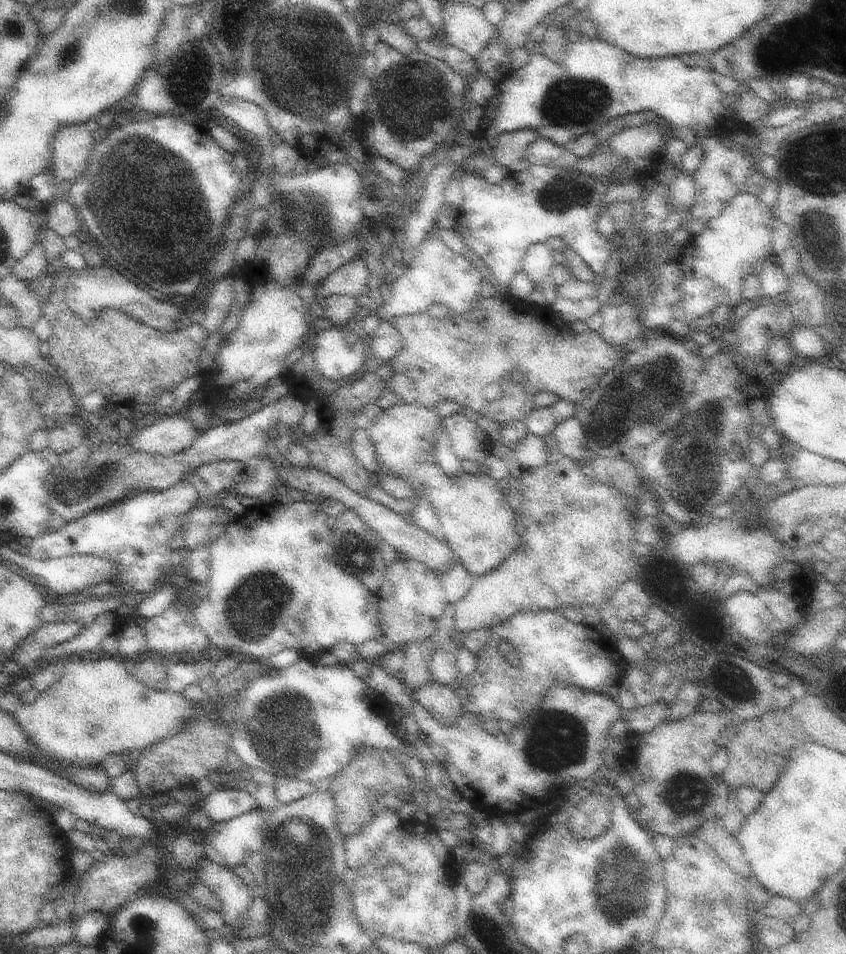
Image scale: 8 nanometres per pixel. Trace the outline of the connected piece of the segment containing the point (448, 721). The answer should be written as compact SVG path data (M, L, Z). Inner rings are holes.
M431 682L413 692L413 700L419 700L421 706L441 722L441 726L453 726L463 714L463 704L459 702L453 686L439 682Z

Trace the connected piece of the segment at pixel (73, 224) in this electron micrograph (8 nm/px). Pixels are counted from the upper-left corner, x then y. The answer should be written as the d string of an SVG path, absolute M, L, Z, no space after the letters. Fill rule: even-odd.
M63 194L59 198L55 198L55 202L51 202L45 210L47 210L45 226L51 228L55 234L59 234L63 240L79 234L79 230L83 228L83 220L81 220L77 208Z

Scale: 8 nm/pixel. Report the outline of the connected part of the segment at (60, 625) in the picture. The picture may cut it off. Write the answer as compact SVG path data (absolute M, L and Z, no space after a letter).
M57 622L57 624L41 624L33 634L29 634L15 650L13 654L13 662L19 668L37 668L37 664L41 662L41 652L53 648L53 646L61 646L65 642L69 642L71 638L75 638L81 632L83 626L75 624L75 622Z

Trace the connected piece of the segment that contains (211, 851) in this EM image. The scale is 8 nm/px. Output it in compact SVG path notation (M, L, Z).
M253 810L241 814L229 822L203 828L205 832L205 858L217 862L219 866L235 868L245 864L245 860L261 852L265 842L265 814Z

